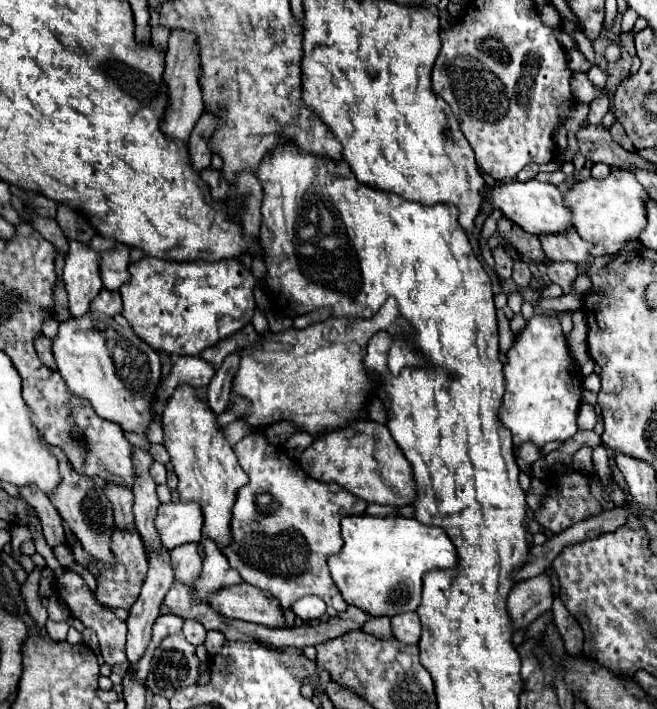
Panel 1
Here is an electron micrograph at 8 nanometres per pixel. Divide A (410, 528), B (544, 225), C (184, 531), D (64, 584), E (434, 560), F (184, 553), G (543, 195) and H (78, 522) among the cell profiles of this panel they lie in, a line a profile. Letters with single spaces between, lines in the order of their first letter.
A E
B G
C
D
F
H

